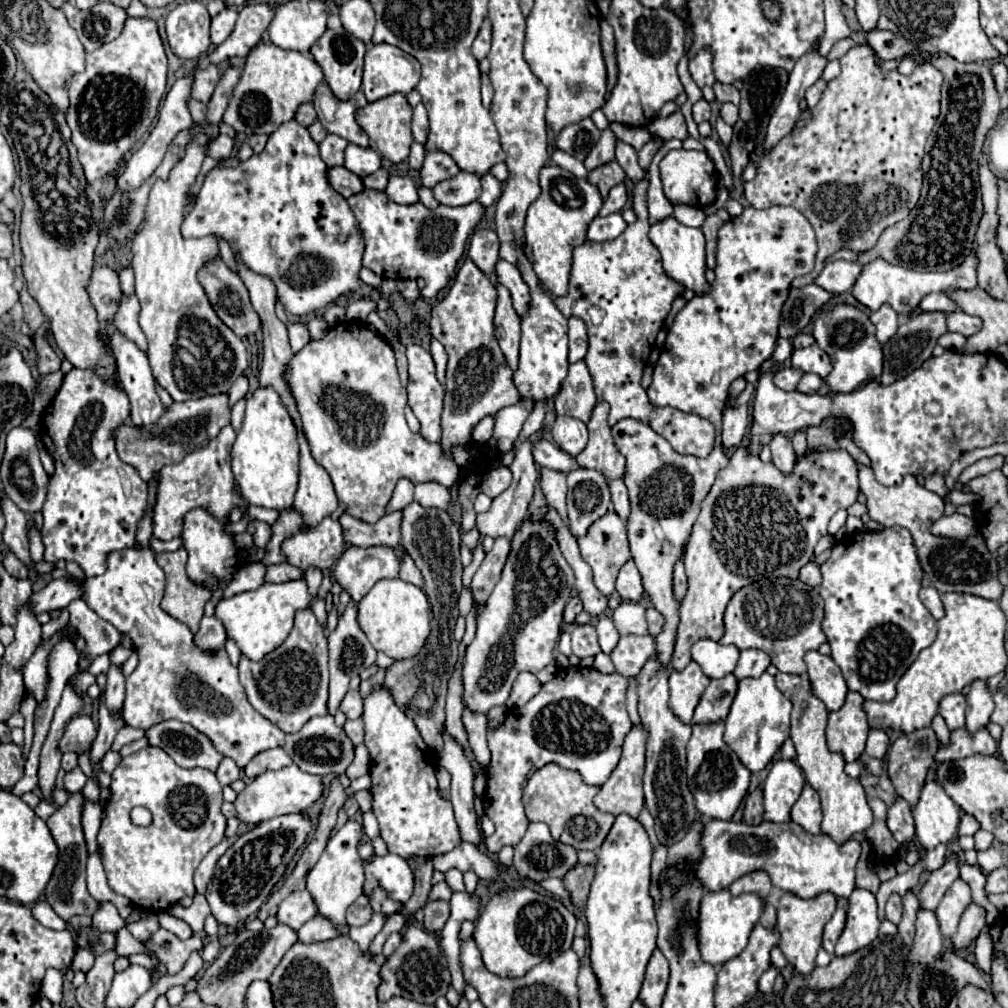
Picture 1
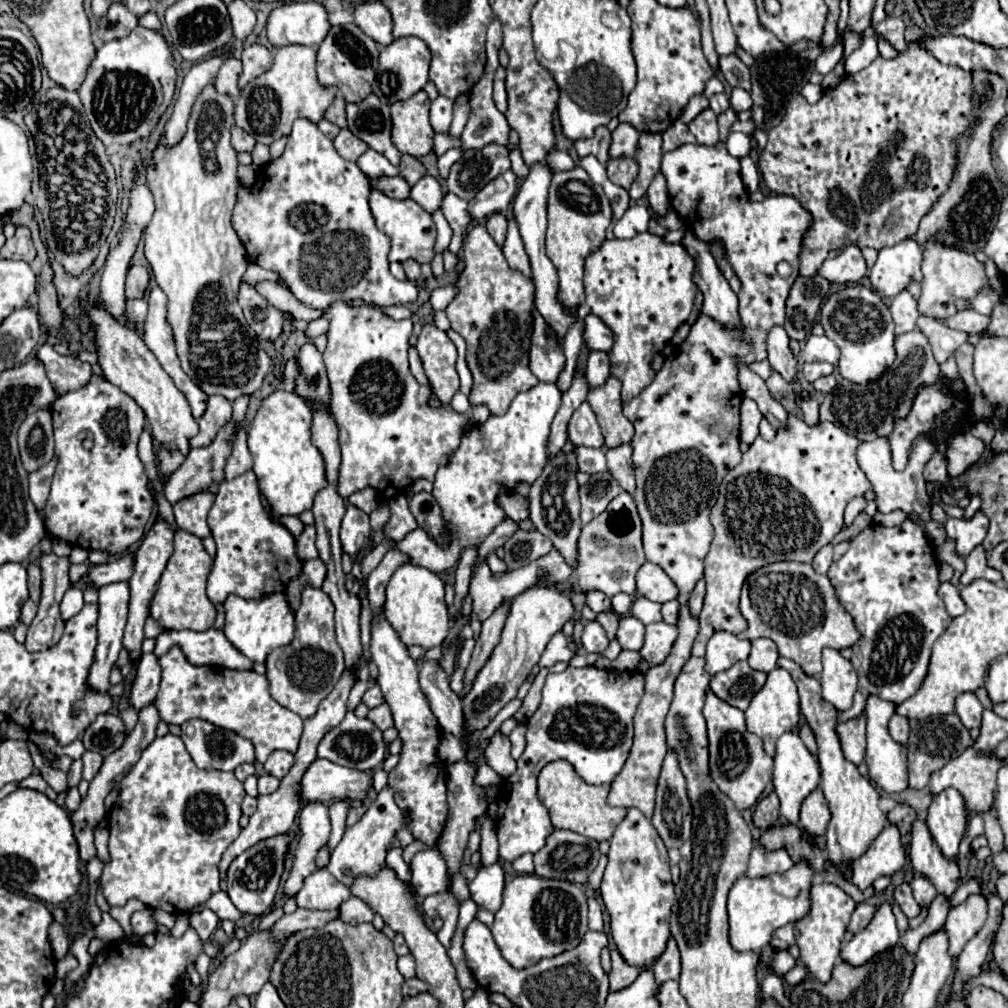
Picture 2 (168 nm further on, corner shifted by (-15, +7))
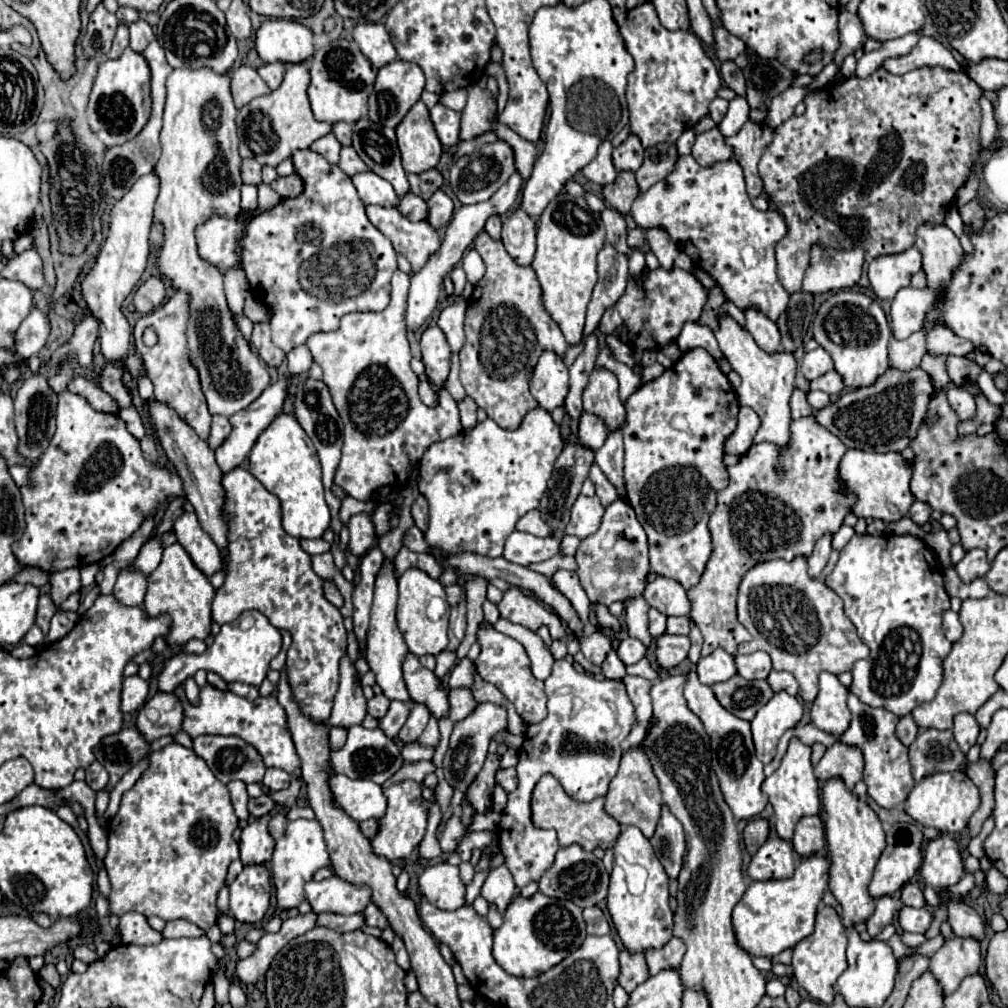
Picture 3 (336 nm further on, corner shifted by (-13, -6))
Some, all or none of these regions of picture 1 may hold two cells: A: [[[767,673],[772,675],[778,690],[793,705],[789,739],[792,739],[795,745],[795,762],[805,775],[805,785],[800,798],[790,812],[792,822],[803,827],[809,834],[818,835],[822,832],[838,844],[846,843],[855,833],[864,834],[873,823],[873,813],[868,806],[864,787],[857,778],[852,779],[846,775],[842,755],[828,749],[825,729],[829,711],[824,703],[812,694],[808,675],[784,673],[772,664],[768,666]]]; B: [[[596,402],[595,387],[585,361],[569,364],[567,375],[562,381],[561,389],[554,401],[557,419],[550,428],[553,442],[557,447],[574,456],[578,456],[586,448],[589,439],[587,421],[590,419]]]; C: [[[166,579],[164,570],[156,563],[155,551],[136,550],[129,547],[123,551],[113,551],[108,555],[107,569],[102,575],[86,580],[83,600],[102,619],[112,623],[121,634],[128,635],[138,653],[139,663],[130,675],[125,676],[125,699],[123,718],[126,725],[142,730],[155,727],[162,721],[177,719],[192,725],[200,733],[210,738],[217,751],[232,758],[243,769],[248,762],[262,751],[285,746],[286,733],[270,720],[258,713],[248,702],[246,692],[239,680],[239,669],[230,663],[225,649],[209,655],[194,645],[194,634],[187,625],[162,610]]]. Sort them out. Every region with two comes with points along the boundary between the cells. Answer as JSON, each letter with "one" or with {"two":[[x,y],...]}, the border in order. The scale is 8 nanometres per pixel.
{"A":{"two":[[805,782],[819,797],[822,811],[821,831]]},"B":{"two":[[557,416],[568,414],[579,418],[586,424]]},"C":"one"}

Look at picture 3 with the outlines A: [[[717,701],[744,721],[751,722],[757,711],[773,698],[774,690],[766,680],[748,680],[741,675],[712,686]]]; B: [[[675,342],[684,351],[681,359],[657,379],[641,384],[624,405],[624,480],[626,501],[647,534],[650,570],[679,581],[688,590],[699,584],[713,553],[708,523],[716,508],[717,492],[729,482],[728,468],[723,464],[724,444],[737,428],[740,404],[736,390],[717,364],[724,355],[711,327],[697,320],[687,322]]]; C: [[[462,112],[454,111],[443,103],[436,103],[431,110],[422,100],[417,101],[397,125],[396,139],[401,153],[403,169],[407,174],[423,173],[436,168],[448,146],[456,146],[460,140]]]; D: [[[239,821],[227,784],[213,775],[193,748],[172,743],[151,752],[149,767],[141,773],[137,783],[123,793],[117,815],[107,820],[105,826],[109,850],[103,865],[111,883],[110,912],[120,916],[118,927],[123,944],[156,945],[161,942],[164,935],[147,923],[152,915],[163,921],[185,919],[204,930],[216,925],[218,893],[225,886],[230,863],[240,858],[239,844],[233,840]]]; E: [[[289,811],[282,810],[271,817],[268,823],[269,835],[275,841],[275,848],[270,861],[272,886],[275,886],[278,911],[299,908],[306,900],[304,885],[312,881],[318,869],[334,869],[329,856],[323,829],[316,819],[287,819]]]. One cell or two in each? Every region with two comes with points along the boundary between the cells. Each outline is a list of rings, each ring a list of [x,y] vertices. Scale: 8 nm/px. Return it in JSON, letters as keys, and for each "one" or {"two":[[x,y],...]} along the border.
{"A":"one","B":{"two":[[684,352],[690,348],[700,347],[717,360]]},"C":{"two":[[430,110],[430,120],[445,150]]},"D":{"two":[[120,916],[128,911],[136,911],[146,918]]},"E":"one"}

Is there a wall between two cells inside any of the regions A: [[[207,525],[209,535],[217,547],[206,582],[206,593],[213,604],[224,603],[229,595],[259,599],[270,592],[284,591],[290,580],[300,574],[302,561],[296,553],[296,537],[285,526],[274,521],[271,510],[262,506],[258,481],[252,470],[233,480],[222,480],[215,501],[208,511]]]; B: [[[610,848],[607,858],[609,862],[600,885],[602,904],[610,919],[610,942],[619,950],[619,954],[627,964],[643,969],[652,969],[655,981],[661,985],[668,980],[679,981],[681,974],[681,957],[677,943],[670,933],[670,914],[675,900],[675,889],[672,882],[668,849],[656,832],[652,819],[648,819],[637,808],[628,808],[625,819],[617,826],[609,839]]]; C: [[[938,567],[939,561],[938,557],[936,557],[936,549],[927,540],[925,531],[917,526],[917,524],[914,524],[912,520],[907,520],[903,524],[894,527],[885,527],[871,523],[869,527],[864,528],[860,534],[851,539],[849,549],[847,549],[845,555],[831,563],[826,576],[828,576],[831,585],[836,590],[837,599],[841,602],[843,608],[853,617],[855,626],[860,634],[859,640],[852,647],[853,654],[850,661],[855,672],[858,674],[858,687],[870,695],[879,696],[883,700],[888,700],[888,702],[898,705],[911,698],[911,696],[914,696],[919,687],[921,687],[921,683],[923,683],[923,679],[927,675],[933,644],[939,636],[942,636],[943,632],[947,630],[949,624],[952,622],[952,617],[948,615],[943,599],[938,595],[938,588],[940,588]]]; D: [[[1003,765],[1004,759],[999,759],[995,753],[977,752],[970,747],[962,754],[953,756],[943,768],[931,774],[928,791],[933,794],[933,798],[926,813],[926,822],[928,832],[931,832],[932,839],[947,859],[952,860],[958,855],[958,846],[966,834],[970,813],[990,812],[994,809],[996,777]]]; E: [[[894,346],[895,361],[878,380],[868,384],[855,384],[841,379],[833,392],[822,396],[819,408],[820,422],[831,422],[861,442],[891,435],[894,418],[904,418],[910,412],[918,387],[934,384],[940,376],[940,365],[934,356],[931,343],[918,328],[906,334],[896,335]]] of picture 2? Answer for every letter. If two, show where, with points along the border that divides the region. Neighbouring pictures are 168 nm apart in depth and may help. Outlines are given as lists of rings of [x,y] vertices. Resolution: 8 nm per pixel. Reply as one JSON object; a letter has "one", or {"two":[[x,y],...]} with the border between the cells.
{"A":"one","B":{"two":[[670,936],[666,946],[651,965],[652,968]]},"C":"one","D":{"two":[[933,795],[946,787],[953,787],[962,797],[966,808],[970,812]]},"E":"one"}

